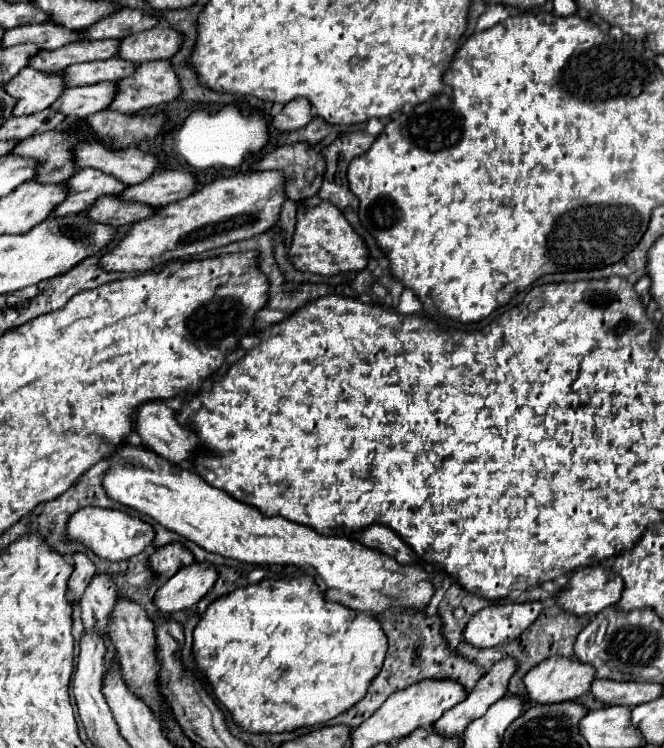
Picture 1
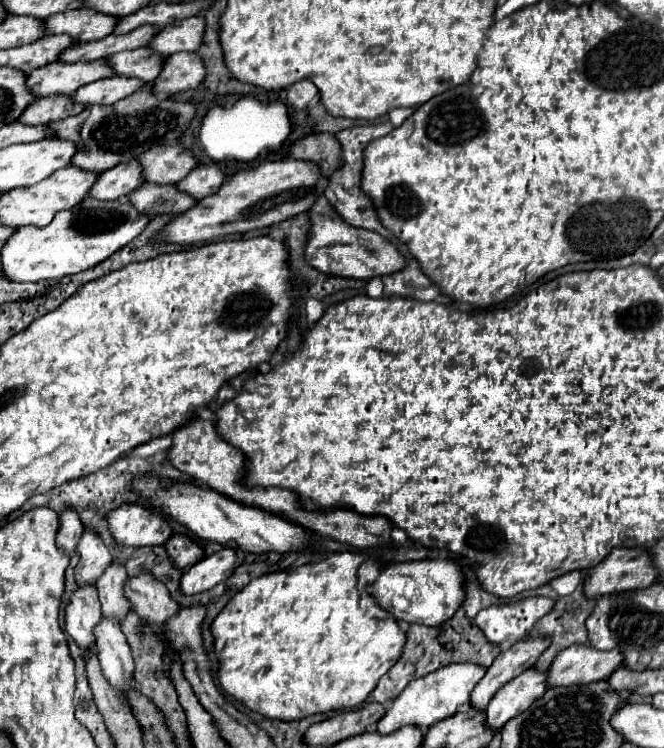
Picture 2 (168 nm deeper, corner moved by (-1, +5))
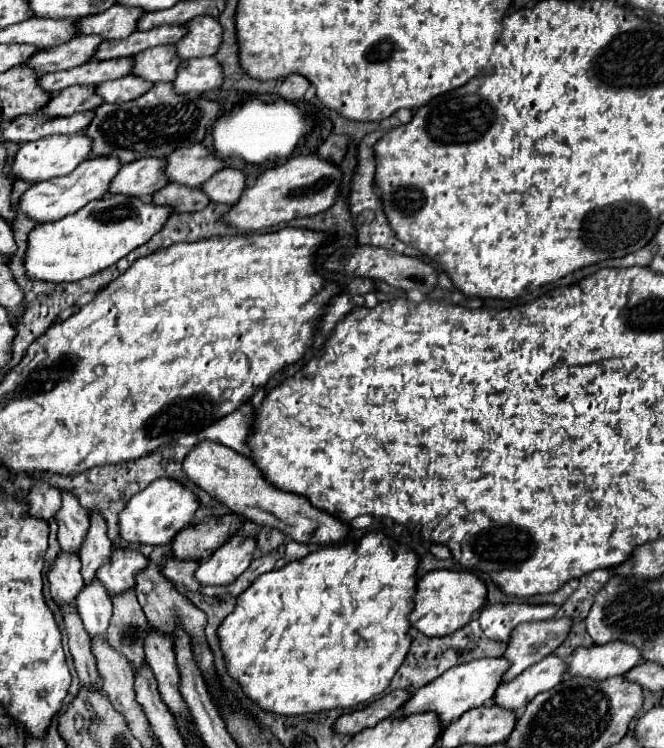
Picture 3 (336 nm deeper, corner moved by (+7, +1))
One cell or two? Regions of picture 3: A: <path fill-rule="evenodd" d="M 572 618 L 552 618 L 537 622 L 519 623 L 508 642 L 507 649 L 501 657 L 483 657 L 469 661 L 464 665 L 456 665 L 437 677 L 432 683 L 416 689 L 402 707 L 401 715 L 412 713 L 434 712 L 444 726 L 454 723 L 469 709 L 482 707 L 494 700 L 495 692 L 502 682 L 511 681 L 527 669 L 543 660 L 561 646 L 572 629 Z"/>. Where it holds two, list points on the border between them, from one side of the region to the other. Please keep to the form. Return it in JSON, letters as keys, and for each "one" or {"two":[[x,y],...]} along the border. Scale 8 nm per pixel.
{"A":{"two":[[501,656],[504,656],[509,662],[508,668],[503,675],[503,681]]}}

